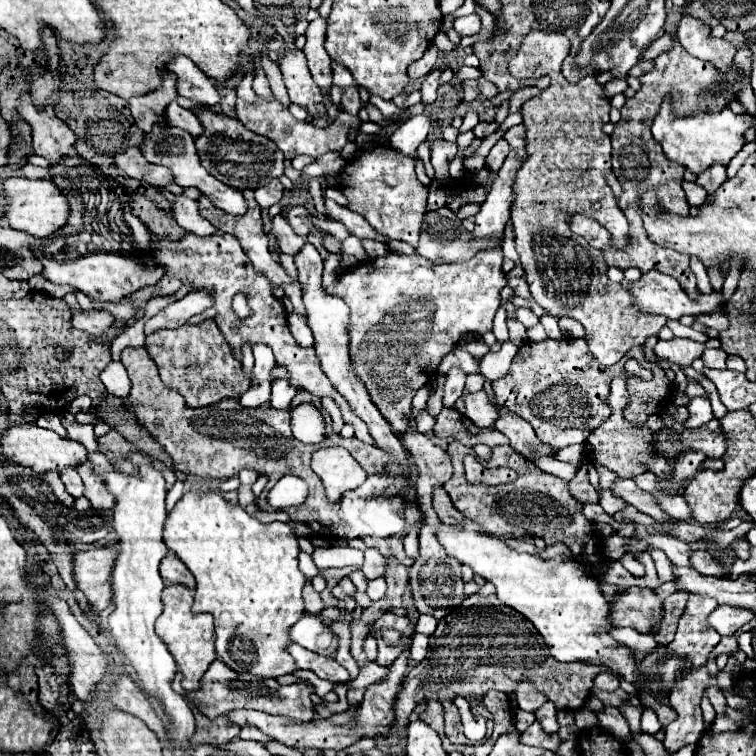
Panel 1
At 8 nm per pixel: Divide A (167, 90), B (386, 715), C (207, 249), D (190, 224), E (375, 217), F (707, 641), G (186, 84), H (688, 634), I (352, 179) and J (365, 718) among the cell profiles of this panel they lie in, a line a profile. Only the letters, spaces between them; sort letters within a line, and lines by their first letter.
A
B J
C
D
E I
F H
G

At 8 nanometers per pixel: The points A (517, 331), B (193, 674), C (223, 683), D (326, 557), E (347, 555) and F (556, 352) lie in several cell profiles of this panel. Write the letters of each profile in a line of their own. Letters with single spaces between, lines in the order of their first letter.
A
B
C
D E
F

